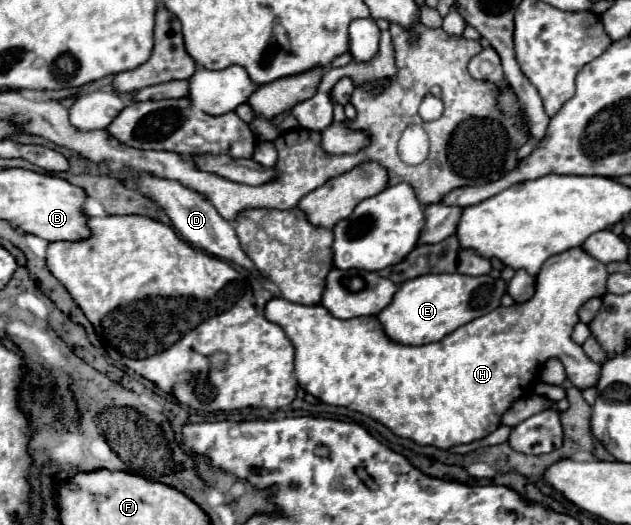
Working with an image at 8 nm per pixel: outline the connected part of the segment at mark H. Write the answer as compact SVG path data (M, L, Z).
M570 248L566 252L560 252L560 254L554 254L550 256L541 267L539 274L536 277L535 293L534 298L530 298L528 302L522 302L522 304L512 304L510 308L506 306L498 306L494 312L486 314L486 316L480 316L476 320L472 320L470 324L464 324L462 328L454 330L452 334L444 336L442 340L438 342L430 342L430 344L422 344L422 346L406 346L406 344L398 344L398 342L392 342L382 324L378 322L376 316L360 316L360 318L350 318L350 320L340 320L340 318L334 318L324 306L302 306L302 304L294 304L294 302L288 302L284 298L272 298L268 304L266 304L266 312L264 316L278 324L286 336L290 338L290 342L294 344L296 348L296 378L298 378L298 384L310 392L312 396L316 396L318 400L326 402L326 404L334 404L334 406L344 406L344 408L350 408L350 410L356 410L356 412L362 412L374 420L378 420L380 424L388 426L394 434L402 436L402 438L410 438L418 444L428 444L428 446L436 446L436 448L442 448L442 450L448 450L452 446L458 446L458 444L470 444L470 442L476 442L476 440L482 440L486 438L488 434L492 434L498 426L500 426L500 418L502 414L512 406L514 400L518 398L524 398L526 392L530 392L530 382L534 384L534 376L536 372L540 372L542 364L550 358L558 358L562 364L564 364L564 370L566 370L566 376L568 380L580 388L580 390L586 390L586 388L592 388L598 384L600 380L600 368L602 364L598 362L592 362L584 352L582 348L572 342L570 334L572 334L572 328L576 326L578 322L578 308L594 298L594 296L604 296L606 294L606 278L608 278L608 272L606 272L606 266L602 262L598 262L596 258L592 258L584 248Z

